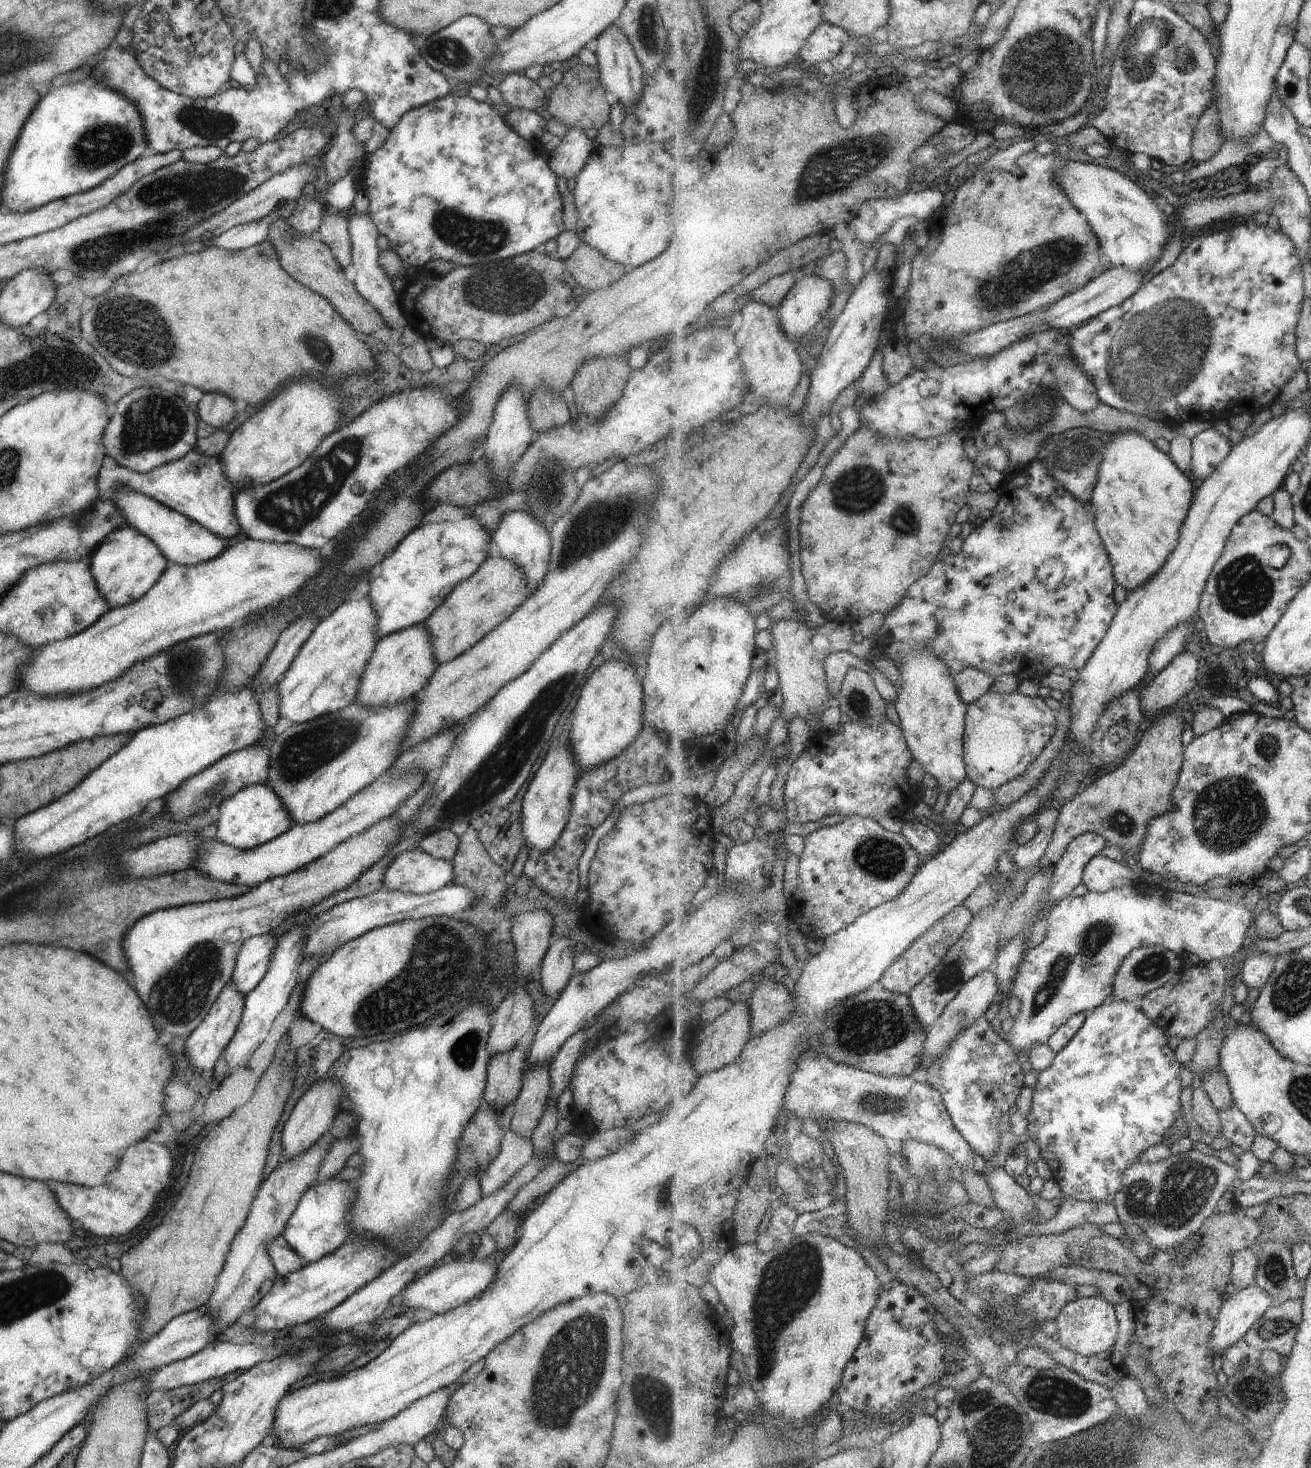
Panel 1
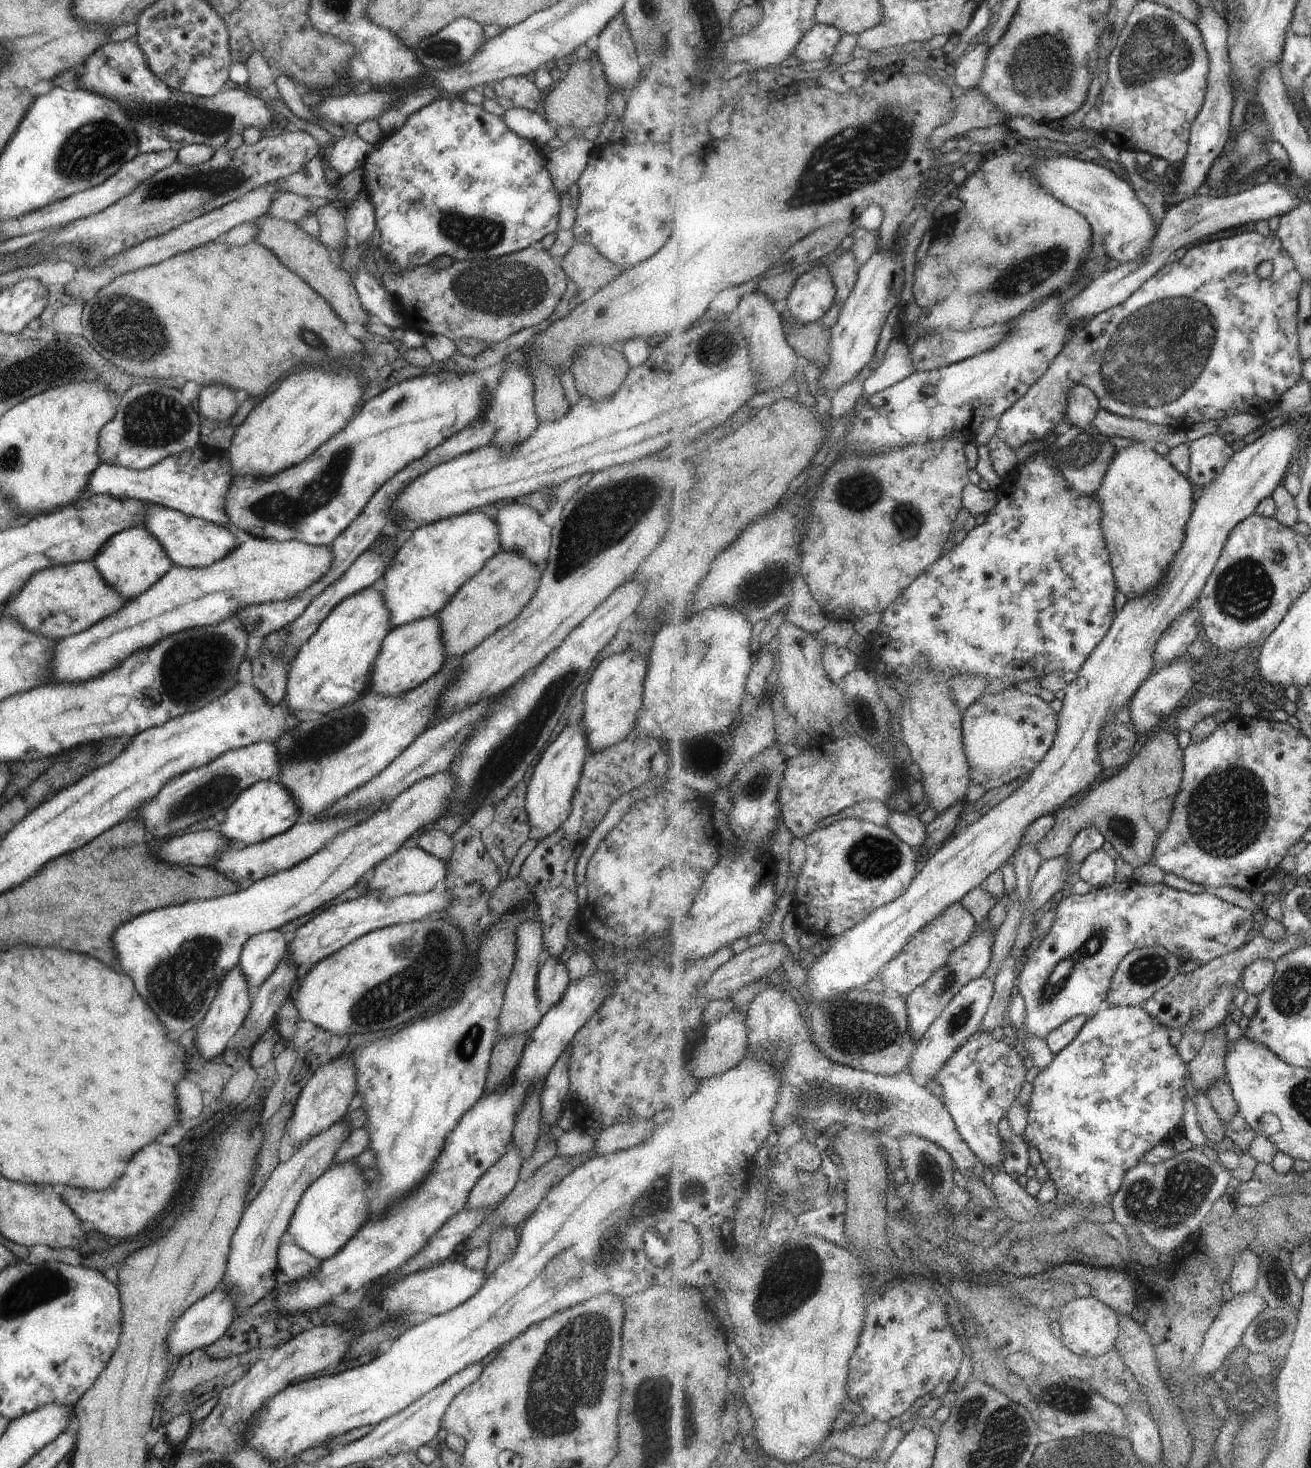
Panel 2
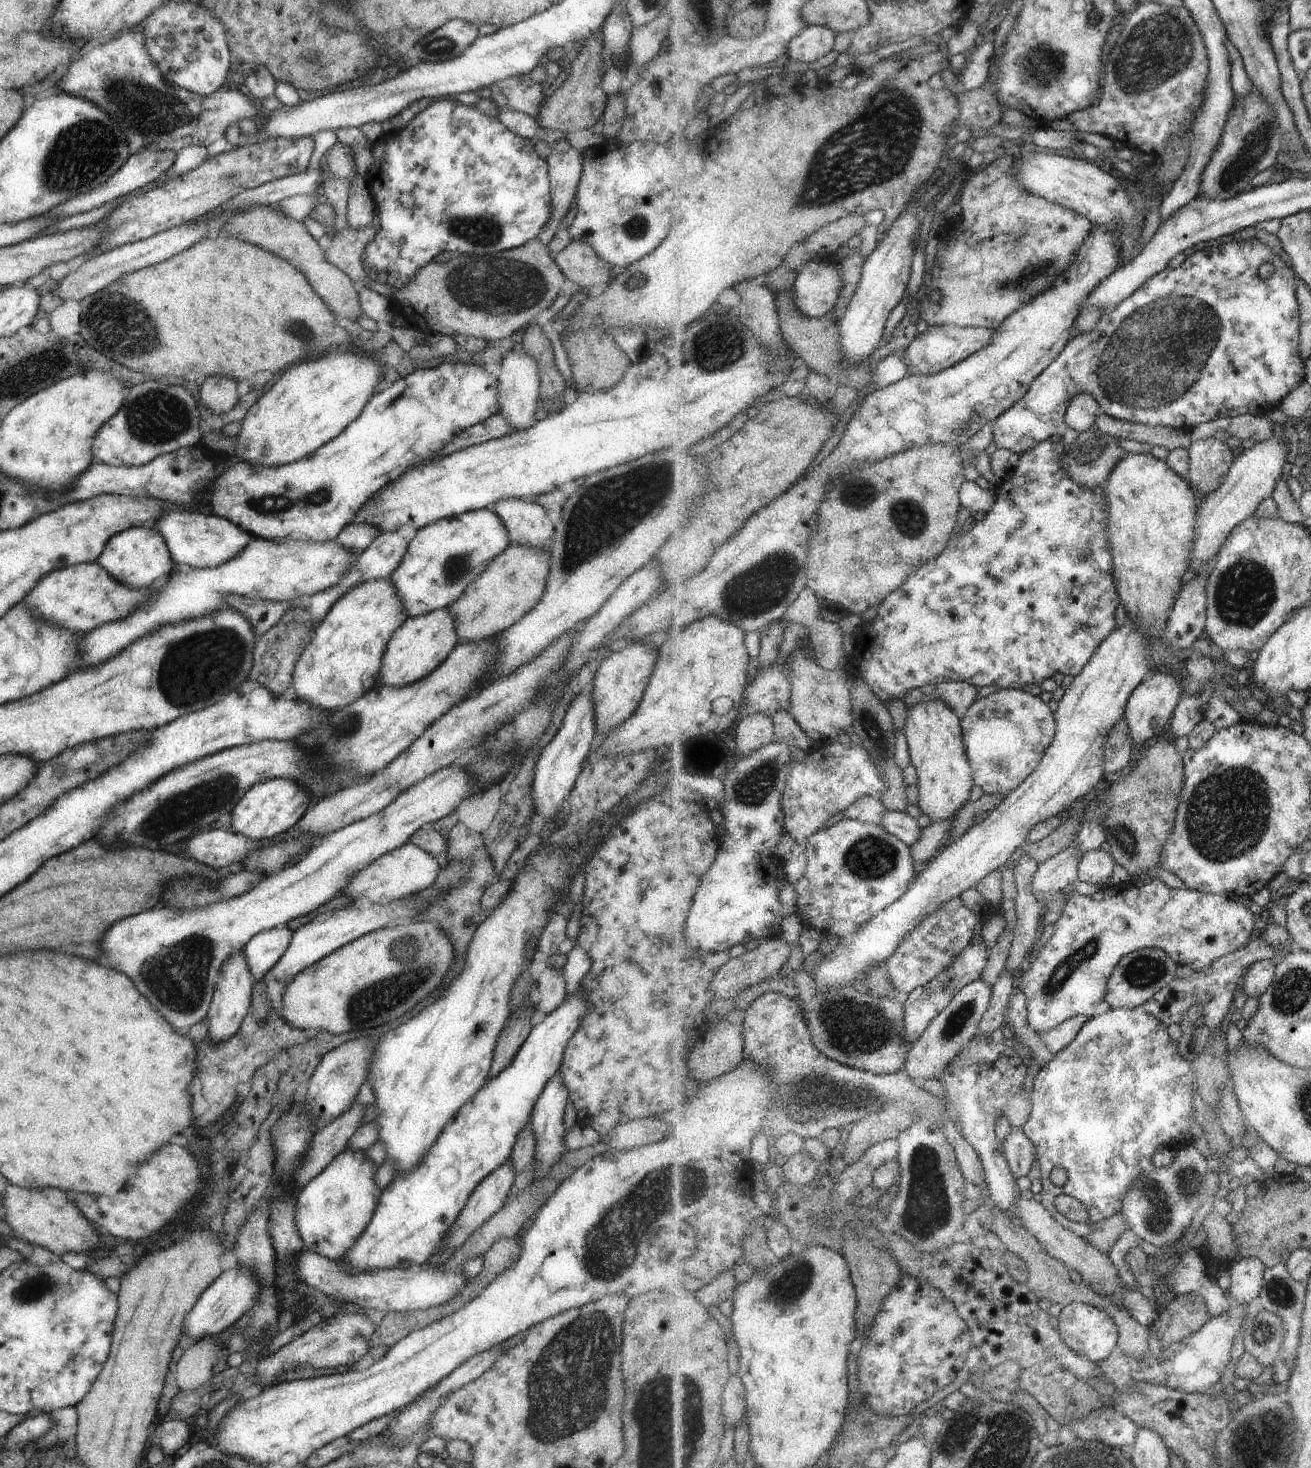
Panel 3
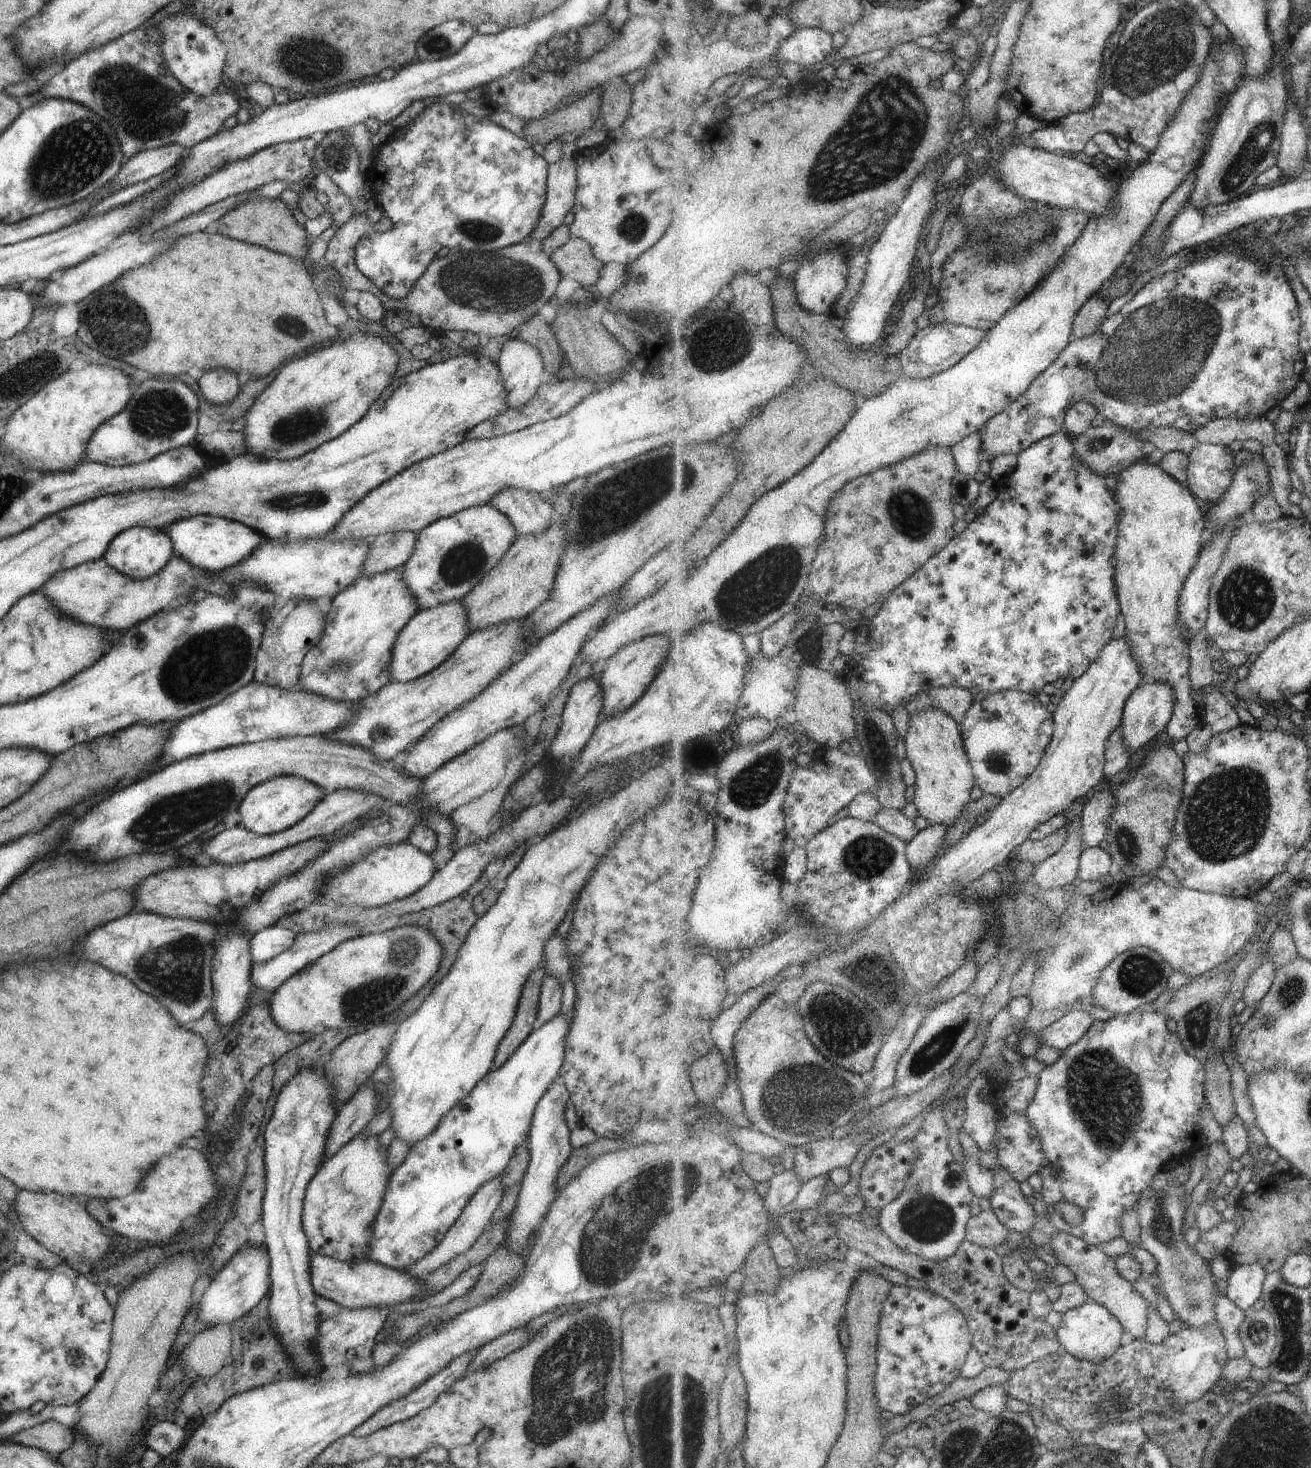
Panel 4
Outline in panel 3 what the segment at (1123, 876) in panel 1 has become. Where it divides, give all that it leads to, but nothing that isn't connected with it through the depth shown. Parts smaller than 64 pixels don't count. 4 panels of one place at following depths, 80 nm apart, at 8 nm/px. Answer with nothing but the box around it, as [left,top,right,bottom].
[1078,849,1116,887]

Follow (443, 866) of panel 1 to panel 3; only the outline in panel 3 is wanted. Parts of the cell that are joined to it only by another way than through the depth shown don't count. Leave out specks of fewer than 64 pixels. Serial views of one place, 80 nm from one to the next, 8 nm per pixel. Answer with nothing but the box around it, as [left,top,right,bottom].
[339,843,439,903]

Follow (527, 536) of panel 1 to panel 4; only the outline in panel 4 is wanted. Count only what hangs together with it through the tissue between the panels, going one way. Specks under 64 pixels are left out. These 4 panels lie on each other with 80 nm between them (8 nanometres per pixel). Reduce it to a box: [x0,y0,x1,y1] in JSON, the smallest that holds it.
[488,488,553,536]

